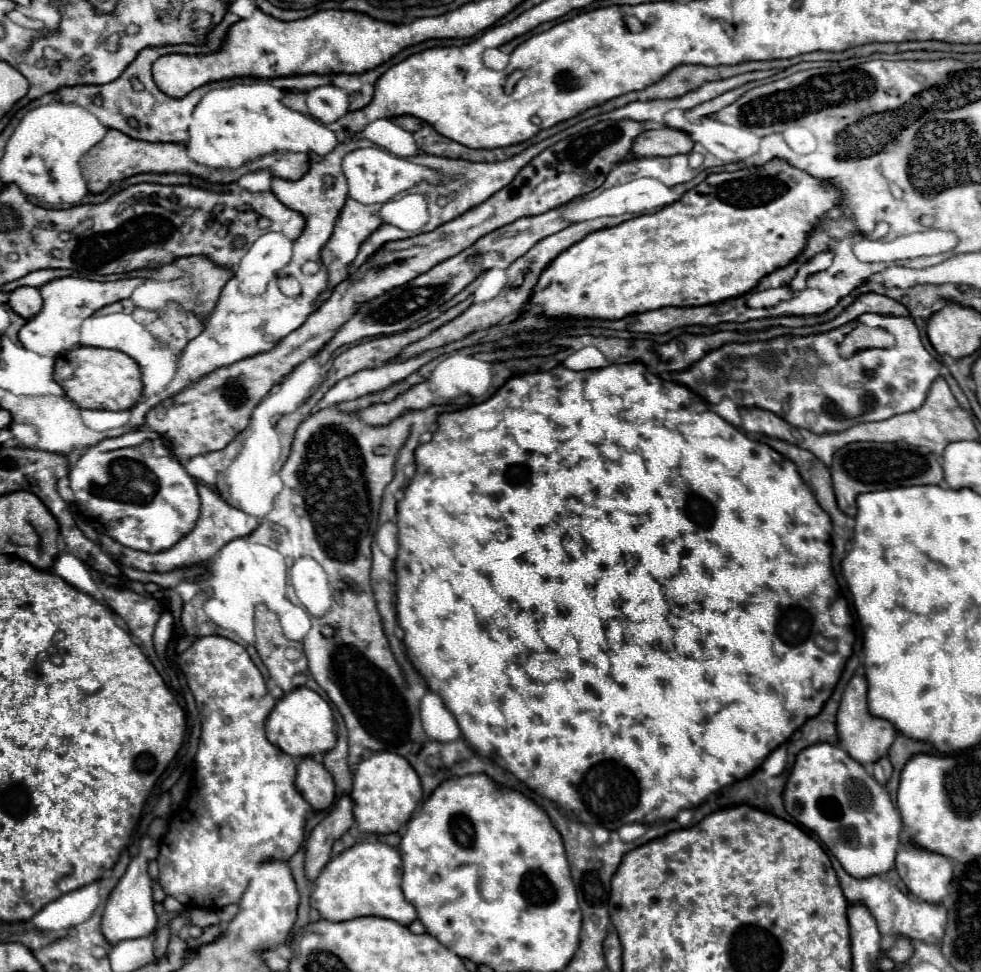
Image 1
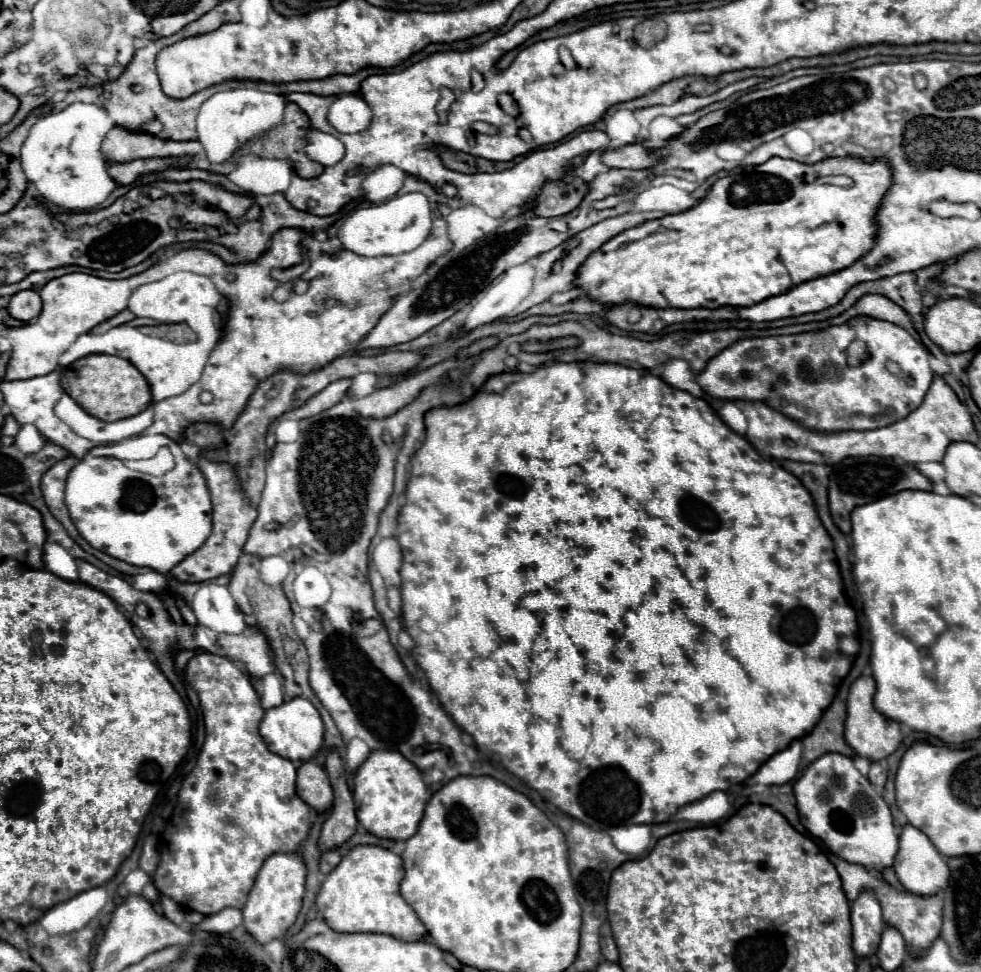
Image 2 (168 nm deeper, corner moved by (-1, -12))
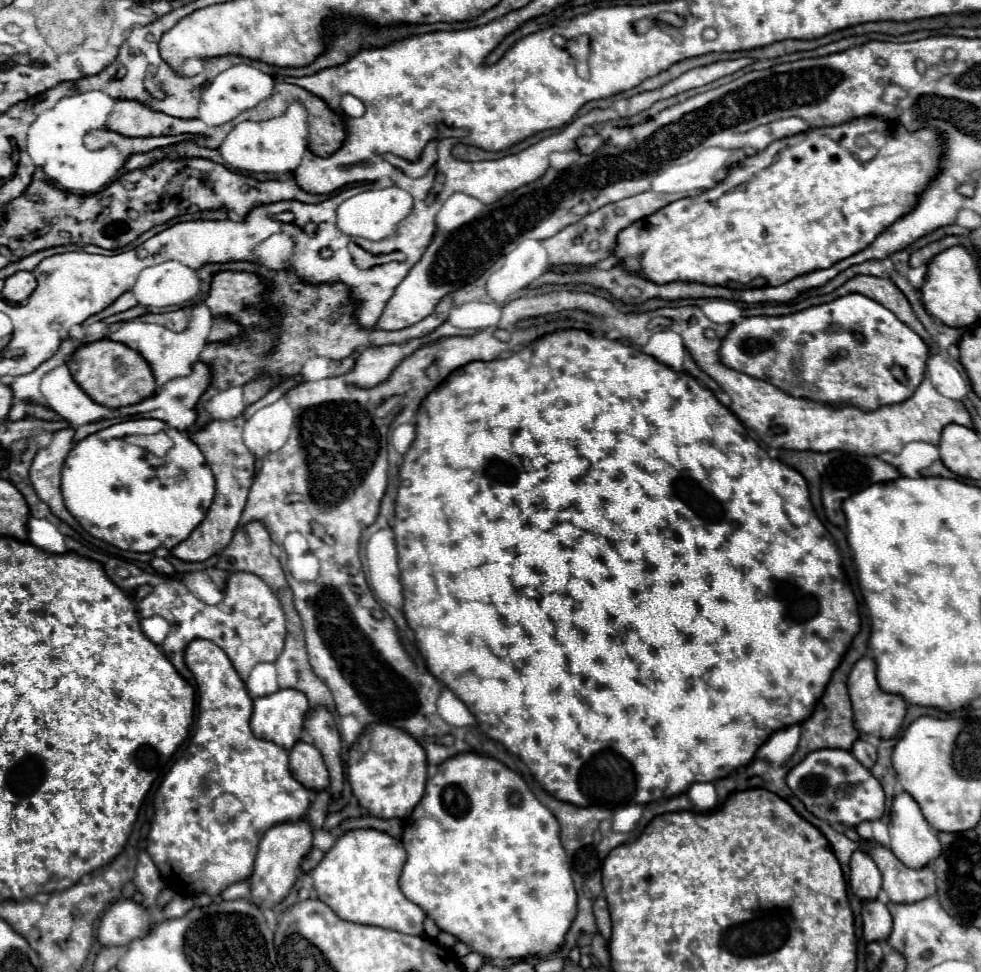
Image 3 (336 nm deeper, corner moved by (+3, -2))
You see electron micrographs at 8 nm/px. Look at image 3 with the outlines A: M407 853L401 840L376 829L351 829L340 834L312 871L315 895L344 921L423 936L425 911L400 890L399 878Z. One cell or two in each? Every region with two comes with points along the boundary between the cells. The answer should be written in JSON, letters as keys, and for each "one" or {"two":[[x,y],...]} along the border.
{"A":"one"}

